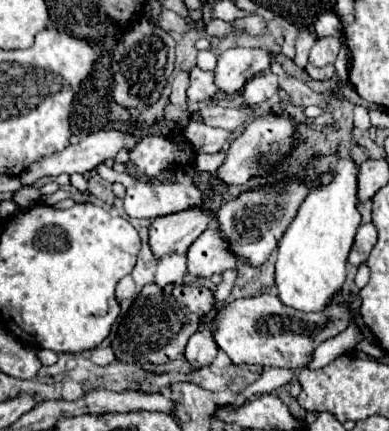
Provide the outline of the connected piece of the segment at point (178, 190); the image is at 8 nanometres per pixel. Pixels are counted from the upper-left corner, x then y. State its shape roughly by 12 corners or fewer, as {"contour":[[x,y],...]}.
{"contour":[[105,164],[105,180],[127,186],[131,218],[159,218],[205,208],[193,184],[195,170],[179,166],[175,182],[137,182]]}

